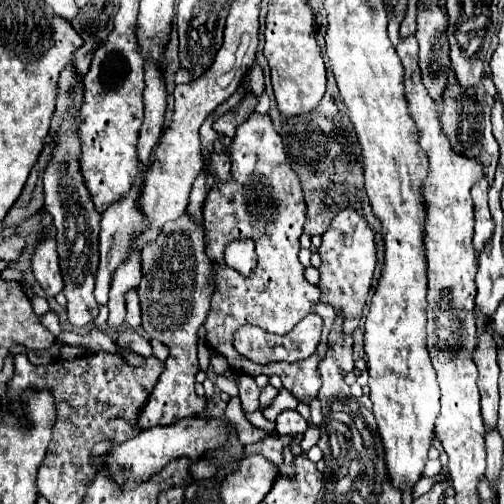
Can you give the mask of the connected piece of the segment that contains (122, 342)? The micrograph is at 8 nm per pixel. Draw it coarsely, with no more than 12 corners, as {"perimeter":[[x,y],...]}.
{"perimeter":[[121,332],[117,336],[119,348],[151,356],[153,348],[139,332]]}

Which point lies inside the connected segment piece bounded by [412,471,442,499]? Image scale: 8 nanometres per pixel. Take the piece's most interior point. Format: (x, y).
(424, 485)

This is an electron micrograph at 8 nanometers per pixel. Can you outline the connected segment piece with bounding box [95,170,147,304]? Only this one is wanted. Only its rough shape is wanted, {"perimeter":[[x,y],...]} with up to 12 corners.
{"perimeter":[[133,190],[101,214],[95,300],[107,304],[113,270],[147,226]]}

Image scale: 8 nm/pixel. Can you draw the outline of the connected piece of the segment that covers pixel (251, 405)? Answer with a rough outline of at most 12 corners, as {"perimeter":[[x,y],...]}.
{"perimeter":[[247,374],[237,378],[243,412],[259,410],[259,388]]}

